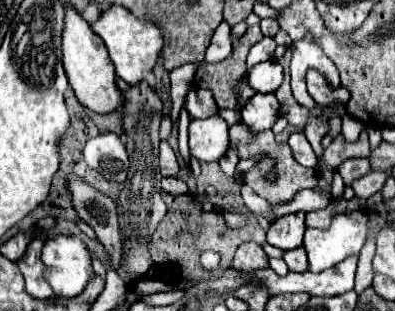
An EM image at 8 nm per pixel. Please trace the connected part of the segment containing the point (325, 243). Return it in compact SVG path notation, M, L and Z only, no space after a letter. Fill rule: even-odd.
M355 210L355 212L343 212L335 214L331 220L331 226L327 230L319 228L309 228L305 230L305 240L303 248L307 250L309 258L309 270L311 272L323 272L341 260L345 260L351 254L359 254L359 250L365 246L365 240L369 238L369 214L365 210Z

